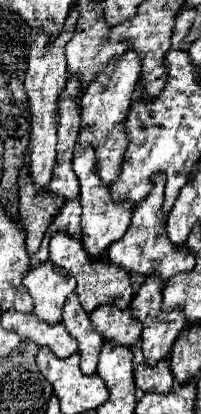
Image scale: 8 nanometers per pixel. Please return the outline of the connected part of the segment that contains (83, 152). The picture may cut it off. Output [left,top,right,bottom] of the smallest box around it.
[74,146,132,258]

